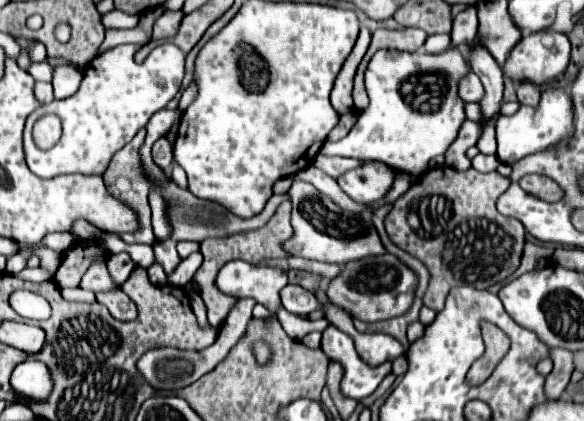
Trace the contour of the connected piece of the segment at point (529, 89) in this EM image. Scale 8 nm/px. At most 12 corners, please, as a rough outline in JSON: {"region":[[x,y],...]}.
{"region":[[529,82],[517,84],[519,102],[539,106],[539,88]]}

